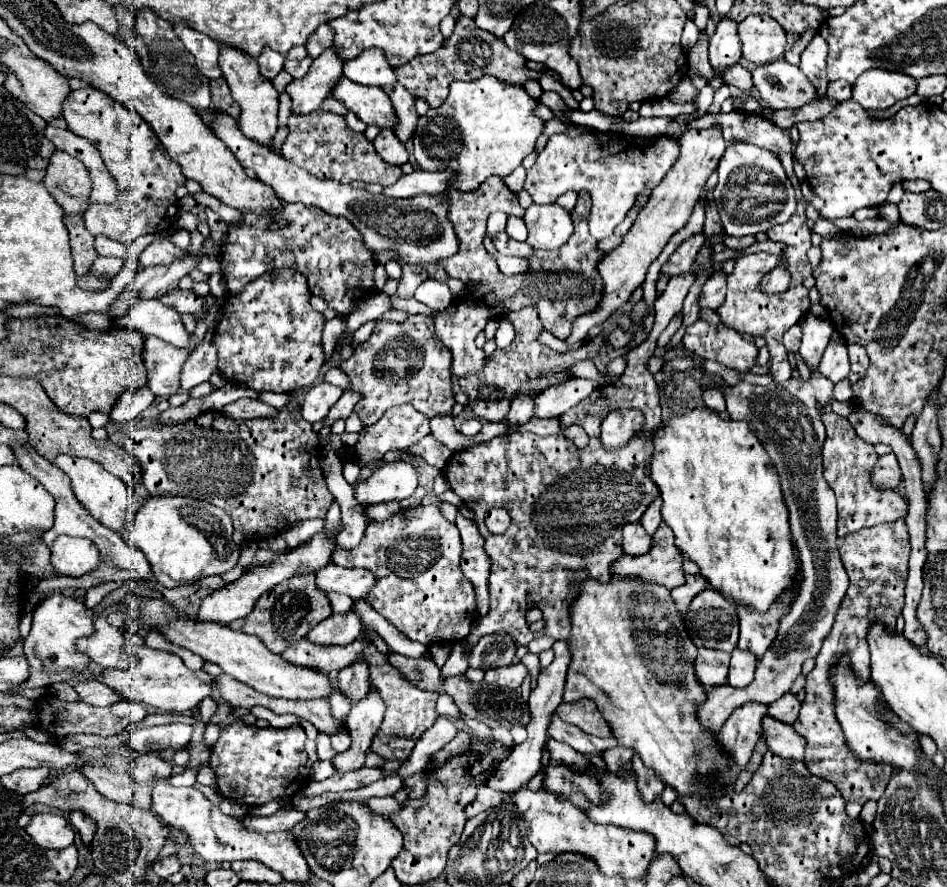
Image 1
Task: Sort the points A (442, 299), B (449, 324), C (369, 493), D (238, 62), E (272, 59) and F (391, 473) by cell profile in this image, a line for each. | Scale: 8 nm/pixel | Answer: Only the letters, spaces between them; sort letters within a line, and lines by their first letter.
A
B
C F
D
E

